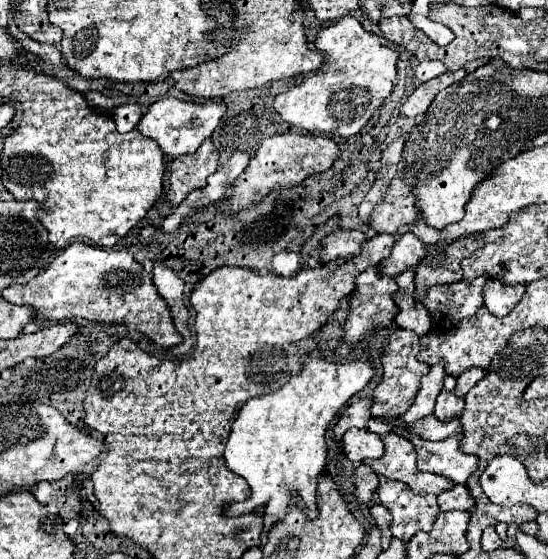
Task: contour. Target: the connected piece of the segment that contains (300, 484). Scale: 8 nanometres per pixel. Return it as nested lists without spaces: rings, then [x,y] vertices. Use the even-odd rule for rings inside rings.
[[[319,334],[303,340],[299,348],[305,348],[309,354],[303,360],[301,374],[293,376],[287,386],[275,394],[251,398],[233,422],[233,430],[225,446],[225,466],[233,474],[245,478],[251,488],[247,500],[229,504],[225,512],[231,516],[243,516],[261,510],[265,518],[265,532],[279,524],[295,506],[301,506],[307,518],[317,518],[315,490],[317,480],[325,470],[327,426],[347,404],[347,400],[363,390],[375,376],[367,354],[359,360],[351,360],[349,364],[327,362],[319,350]],[[289,494],[301,496],[303,502],[299,504]]]

